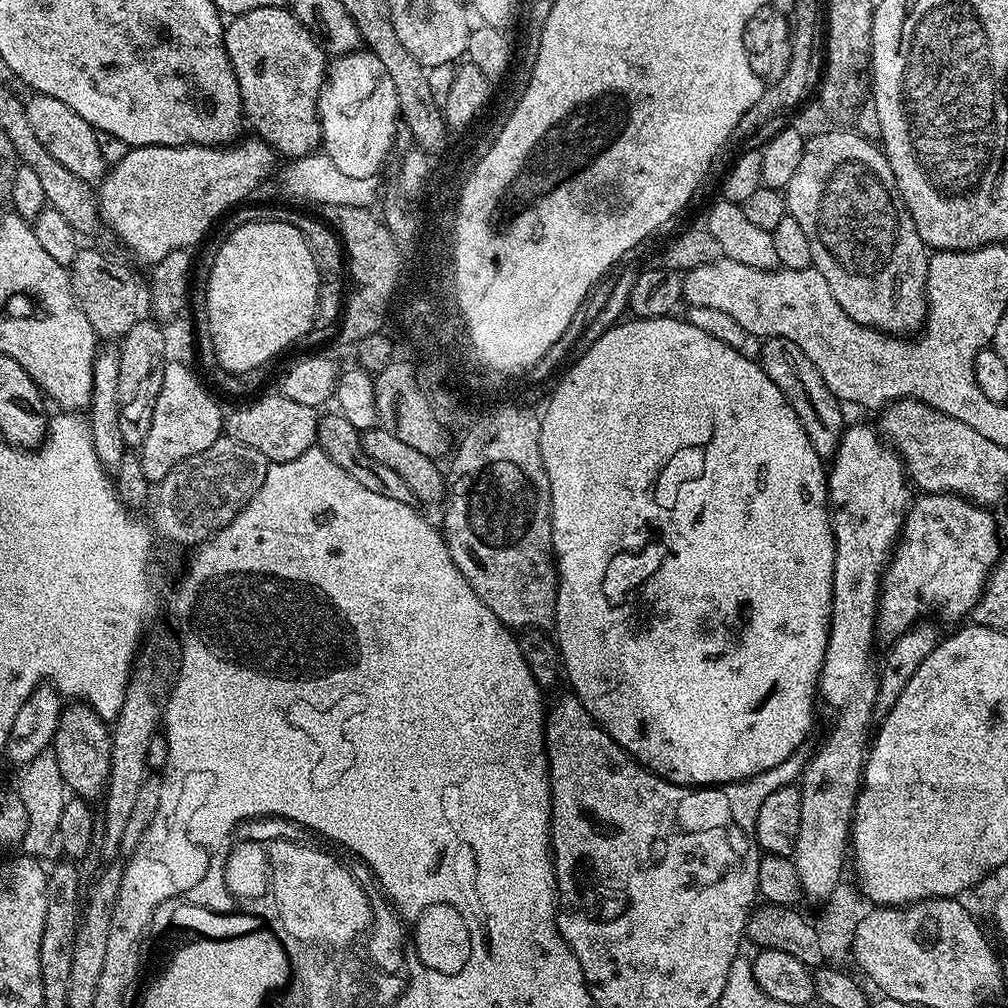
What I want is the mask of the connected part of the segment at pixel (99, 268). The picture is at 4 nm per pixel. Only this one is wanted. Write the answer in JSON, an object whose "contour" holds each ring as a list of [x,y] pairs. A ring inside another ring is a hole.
{"contour":[[[81,247],[80,253],[70,265],[74,298],[80,303],[82,314],[86,314],[90,326],[94,326],[97,337],[104,342],[116,342],[123,338],[148,312],[150,292],[132,277],[124,264],[103,256],[96,248]]]}

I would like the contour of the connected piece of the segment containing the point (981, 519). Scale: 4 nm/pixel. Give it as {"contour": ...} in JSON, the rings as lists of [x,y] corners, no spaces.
{"contour":[[[925,492],[917,495],[912,501],[912,507],[908,510],[908,515],[904,518],[904,528],[900,531],[900,539],[892,553],[892,559],[888,561],[888,567],[884,569],[884,575],[880,581],[880,603],[876,609],[876,634],[884,642],[897,640],[898,637],[908,631],[913,624],[921,618],[928,618],[931,612],[941,612],[948,620],[960,620],[971,613],[972,607],[980,601],[980,596],[984,592],[984,583],[988,581],[988,576],[992,573],[992,568],[998,562],[1002,551],[1000,536],[996,533],[996,520],[991,516],[987,507],[973,504],[971,500],[966,500],[962,496],[957,496],[955,492]]]}

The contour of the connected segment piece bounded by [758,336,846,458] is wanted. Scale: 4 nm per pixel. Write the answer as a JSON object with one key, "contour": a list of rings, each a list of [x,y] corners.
{"contour":[[[767,337],[761,343],[759,363],[762,365],[765,374],[782,390],[786,402],[798,414],[798,422],[802,422],[802,430],[806,430],[806,438],[810,438],[810,446],[822,458],[831,458],[836,455],[840,439],[844,436],[846,421],[844,421],[845,409],[841,401],[836,399],[835,394],[822,382],[822,374],[818,374],[818,366],[790,342],[790,338]]]}

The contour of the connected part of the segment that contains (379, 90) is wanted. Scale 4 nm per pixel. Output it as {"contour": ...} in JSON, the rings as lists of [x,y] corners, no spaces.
{"contour":[[[347,52],[327,65],[324,89],[318,100],[318,114],[322,152],[338,166],[338,170],[347,177],[379,177],[380,167],[396,140],[400,107],[394,81],[372,52]]]}

